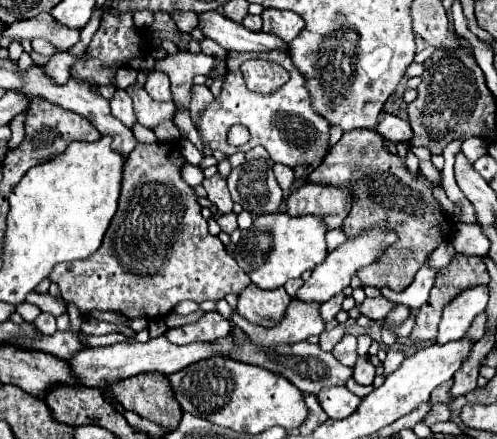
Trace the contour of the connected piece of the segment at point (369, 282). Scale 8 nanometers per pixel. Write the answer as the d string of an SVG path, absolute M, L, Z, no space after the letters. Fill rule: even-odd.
M354 129L344 133L328 151L320 167L308 175L306 183L332 185L338 189L354 187L354 191L350 191L352 209L340 227L348 239L358 237L358 233L368 229L390 229L398 233L398 245L384 249L378 263L366 265L356 273L362 287L390 287L396 293L404 291L412 283L416 271L424 265L428 253L452 233L450 219L432 197L432 183L422 175L410 175L398 155L388 153L384 149L384 139L372 129Z

